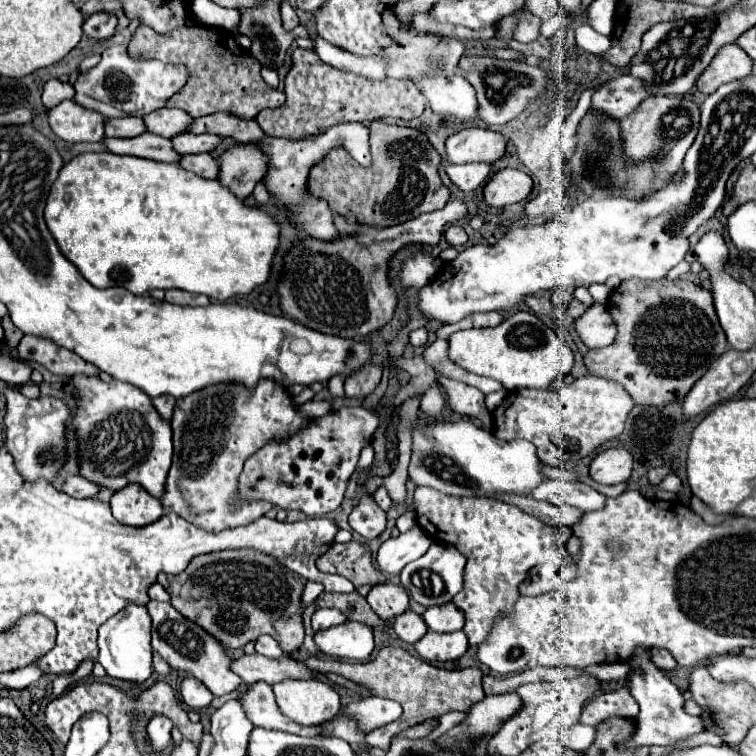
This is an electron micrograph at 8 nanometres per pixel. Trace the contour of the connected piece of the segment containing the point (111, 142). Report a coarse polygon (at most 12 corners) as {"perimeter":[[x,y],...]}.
{"perimeter":[[151,132],[103,138],[113,154],[177,162],[171,142]]}

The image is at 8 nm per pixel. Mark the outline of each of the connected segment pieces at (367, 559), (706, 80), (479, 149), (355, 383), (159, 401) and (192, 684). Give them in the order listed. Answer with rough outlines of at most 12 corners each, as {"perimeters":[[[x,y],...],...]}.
{"perimeters":[[[333,544],[317,568],[357,586],[385,582],[369,548]],[[727,44],[697,78],[703,94],[743,80],[751,58]],[[465,128],[445,142],[451,164],[495,162],[507,140]],[[369,362],[345,378],[347,398],[367,398],[381,380]],[[155,398],[153,406],[163,420],[171,422],[175,400]],[[197,678],[181,684],[183,702],[193,708],[207,708],[213,694]]]}

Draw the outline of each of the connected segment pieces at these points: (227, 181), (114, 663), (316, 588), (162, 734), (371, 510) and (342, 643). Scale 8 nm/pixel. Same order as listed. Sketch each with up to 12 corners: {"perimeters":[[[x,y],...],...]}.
{"perimeters":[[[257,144],[221,154],[217,180],[247,200],[265,170]],[[129,602],[99,628],[97,662],[109,676],[145,682],[151,616]],[[307,582],[301,606],[307,608],[323,592],[319,582]],[[155,716],[147,738],[155,754],[171,746],[171,720]],[[371,496],[349,514],[349,524],[365,538],[386,528],[387,513]],[[343,622],[315,632],[319,652],[365,660],[375,648],[373,630]]]}

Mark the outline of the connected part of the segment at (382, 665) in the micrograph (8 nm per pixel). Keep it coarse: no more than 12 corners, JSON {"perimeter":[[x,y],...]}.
{"perimeter":[[401,648],[369,662],[309,658],[403,706],[371,746],[485,698],[479,668],[441,670]]}

